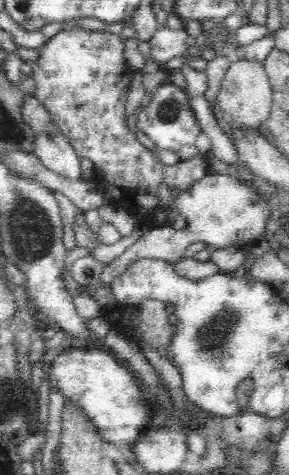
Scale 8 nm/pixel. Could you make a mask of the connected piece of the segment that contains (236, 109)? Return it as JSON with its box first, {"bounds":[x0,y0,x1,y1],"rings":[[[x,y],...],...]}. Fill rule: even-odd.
{"bounds":[217,60,273,130],"rings":[[[238,60],[231,62],[219,87],[217,104],[222,116],[230,126],[239,126],[243,130],[258,130],[270,116],[273,102],[271,84],[262,62]]]}

